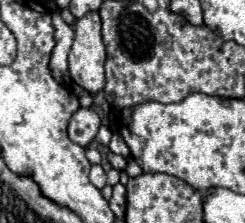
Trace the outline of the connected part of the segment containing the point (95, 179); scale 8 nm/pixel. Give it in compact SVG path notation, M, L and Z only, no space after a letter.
M92 166L92 170L90 170L90 182L96 188L100 188L100 190L106 186L106 172L102 170L102 166Z

